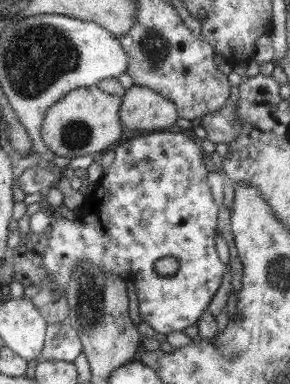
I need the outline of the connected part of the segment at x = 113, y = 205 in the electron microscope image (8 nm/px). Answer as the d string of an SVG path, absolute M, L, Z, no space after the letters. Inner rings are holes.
M158 131L115 145L114 152L114 163L105 170L99 185L86 195L83 207L76 212L78 220L68 221L53 213L54 222L47 233L49 242L42 265L61 294L65 293L72 269L78 261L88 261L98 269L106 269L126 283L132 281L138 291L139 315L144 322L166 335L176 330L183 331L187 326L198 324L228 271L228 265L220 261L216 252L214 238L217 236L219 206L215 204L208 186L209 172L200 142L180 132ZM166 256L174 256L178 261L178 270L173 275L159 275L154 268L156 261Z

